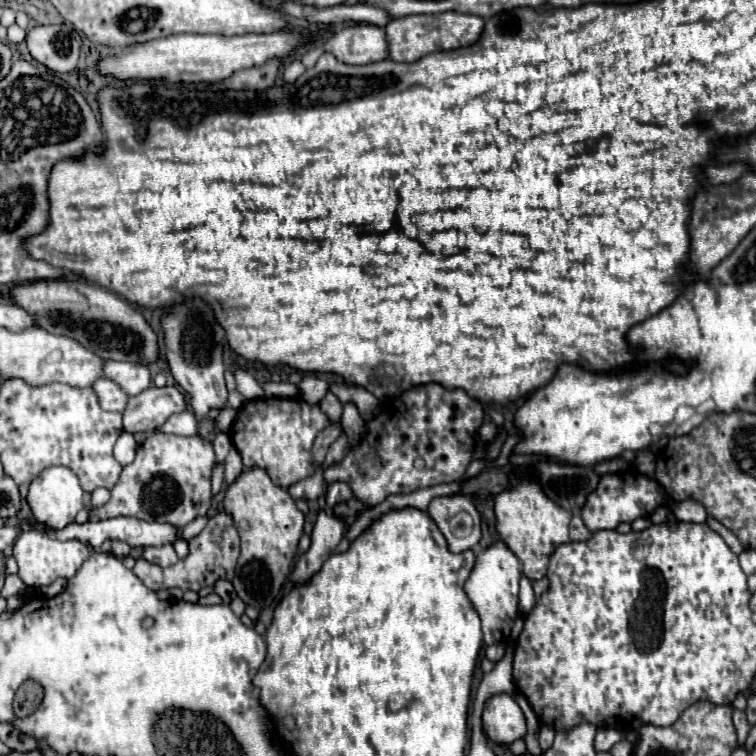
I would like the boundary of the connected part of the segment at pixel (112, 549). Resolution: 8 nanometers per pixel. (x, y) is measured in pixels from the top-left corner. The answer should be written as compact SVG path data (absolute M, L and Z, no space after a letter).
M108 540L108 542L104 542L104 544L100 546L100 550L102 550L102 552L108 552L108 554L114 554L114 556L118 556L118 558L124 558L124 556L130 554L132 548L130 548L126 542L120 542L120 540Z

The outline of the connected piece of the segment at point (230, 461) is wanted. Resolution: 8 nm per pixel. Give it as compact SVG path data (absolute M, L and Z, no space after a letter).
M230 448L226 460L224 460L224 478L228 484L232 484L232 480L236 480L236 476L244 470L240 454L236 452L236 448Z

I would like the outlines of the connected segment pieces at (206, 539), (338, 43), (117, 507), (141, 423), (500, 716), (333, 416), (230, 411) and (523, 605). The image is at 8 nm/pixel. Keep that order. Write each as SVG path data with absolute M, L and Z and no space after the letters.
M220 512L220 514L212 516L208 520L206 528L198 536L188 540L188 546L190 546L190 554L184 560L178 560L174 566L162 568L158 564L150 564L144 558L138 558L132 572L152 590L180 588L180 590L196 590L198 592L206 586L214 586L214 582L220 578L224 578L224 580L234 578L236 560L240 554L240 538L238 538L238 532L236 532L232 518L228 514Z
M374 24L348 26L326 40L324 46L344 64L372 64L388 58L384 30Z
M152 432L138 446L132 464L122 468L122 474L112 488L110 500L102 508L90 510L90 520L106 520L116 516L134 516L148 522L166 522L184 526L210 508L210 478L214 466L212 444L204 444L198 436L176 436Z
M176 386L164 388L148 388L136 396L132 396L124 408L124 430L130 434L152 432L168 416L182 412L186 408L186 398Z
M496 694L486 702L482 726L488 740L506 746L518 738L524 738L528 732L526 716L510 694Z
M328 392L324 396L324 400L320 402L320 408L322 408L322 412L328 414L330 420L340 420L340 416L342 416L342 402L332 392Z
M226 408L226 410L220 414L220 418L216 420L218 430L230 430L234 418L236 418L236 410L234 410L234 408Z
M522 576L520 578L520 606L518 608L522 614L528 614L534 608L534 604L536 604L536 598L532 592L532 582L526 576Z

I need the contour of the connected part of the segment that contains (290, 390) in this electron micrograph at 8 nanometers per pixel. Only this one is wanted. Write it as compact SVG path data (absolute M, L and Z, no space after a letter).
M264 382L262 388L266 390L266 396L278 396L278 398L296 398L300 396L300 388L290 382Z

